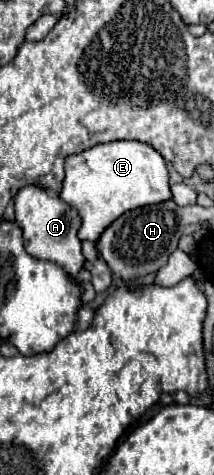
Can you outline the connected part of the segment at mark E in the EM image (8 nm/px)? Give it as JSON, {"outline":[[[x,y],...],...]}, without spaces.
{"outline":[[[118,140],[98,144],[66,160],[66,178],[60,192],[62,200],[78,208],[82,218],[80,238],[98,240],[98,236],[118,216],[138,206],[160,204],[172,198],[168,186],[168,168],[160,152],[138,140]]]}

